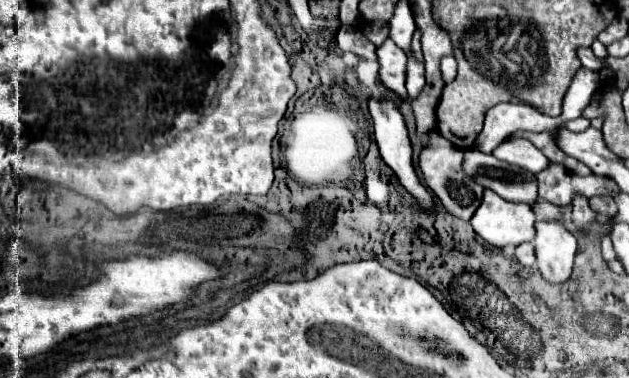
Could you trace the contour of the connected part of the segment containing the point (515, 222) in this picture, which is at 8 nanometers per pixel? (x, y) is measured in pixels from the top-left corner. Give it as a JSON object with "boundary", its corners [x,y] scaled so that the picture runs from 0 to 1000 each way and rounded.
{"boundary":[[[773,500],[763,548],[747,579],[750,606],[779,648],[804,653],[846,638],[852,622],[849,563],[836,537],[811,537]]]}

